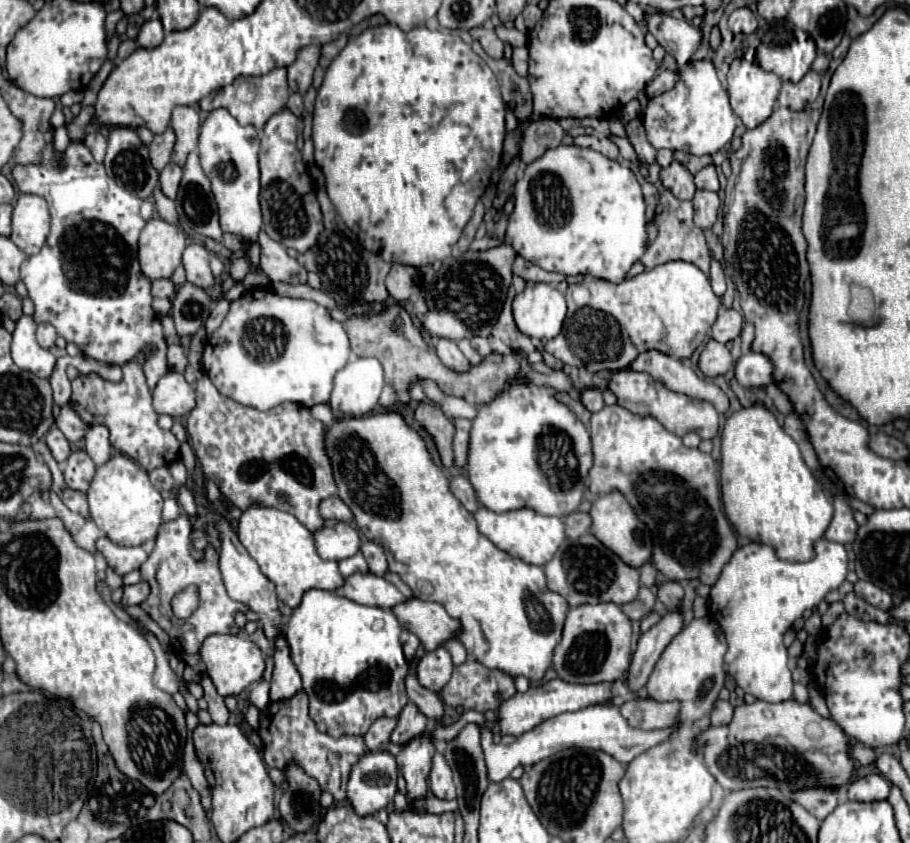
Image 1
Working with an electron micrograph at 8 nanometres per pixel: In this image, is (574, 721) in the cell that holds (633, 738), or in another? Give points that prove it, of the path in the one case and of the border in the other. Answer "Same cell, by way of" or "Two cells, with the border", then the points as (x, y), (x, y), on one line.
Same cell, by way of (606, 716)

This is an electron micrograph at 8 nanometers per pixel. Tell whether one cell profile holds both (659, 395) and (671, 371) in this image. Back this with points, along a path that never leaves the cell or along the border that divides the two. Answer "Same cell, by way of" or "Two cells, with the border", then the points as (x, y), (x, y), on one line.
Two cells, with the border (631, 368), (637, 372), (648, 373), (648, 375), (652, 376), (652, 379), (663, 383), (670, 391), (675, 391), (676, 393), (681, 393), (701, 401)

